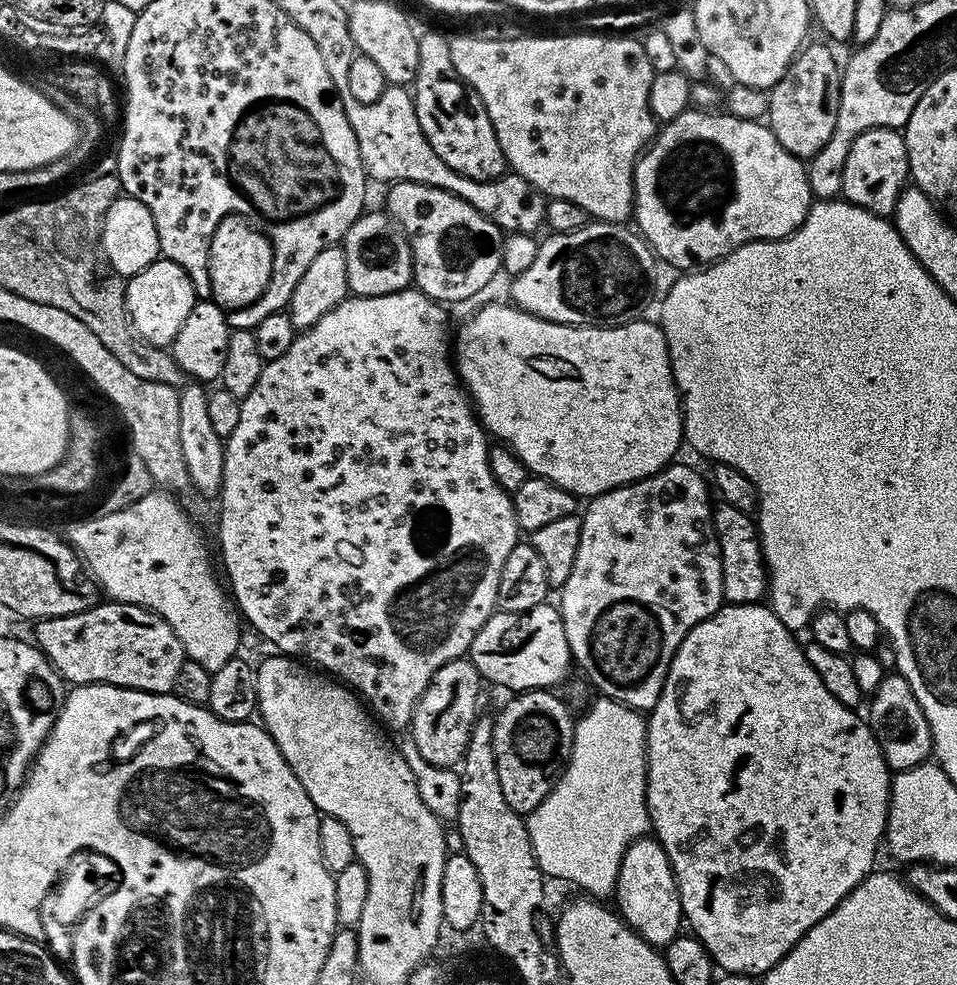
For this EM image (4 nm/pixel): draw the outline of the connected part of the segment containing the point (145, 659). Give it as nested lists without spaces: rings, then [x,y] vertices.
[[[100,602],[94,608],[84,612],[41,620],[35,625],[34,643],[52,663],[69,685],[113,684],[119,688],[133,688],[139,692],[172,692],[174,678],[178,678],[178,669],[185,660],[184,647],[178,642],[178,634],[156,612],[140,608],[136,604],[119,602]]]

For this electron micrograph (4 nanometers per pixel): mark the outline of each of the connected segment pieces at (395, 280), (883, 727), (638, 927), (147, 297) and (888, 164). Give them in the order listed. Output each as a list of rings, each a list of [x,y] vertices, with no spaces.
[[[365,211],[344,236],[342,247],[346,254],[348,290],[354,296],[381,296],[401,292],[413,283],[412,251],[404,231],[396,225],[387,211]]]
[[[895,670],[889,671],[870,693],[869,700],[872,701],[868,704],[866,719],[882,750],[882,758],[893,773],[910,770],[933,755],[926,714],[922,714],[922,706],[918,706],[918,698],[914,698],[914,690],[910,690],[910,682],[904,676]]]
[[[655,835],[641,836],[626,850],[618,870],[615,900],[615,907],[624,923],[629,924],[653,948],[663,949],[675,936],[681,935],[680,896],[676,892],[672,863],[666,850],[656,841]]]
[[[157,258],[150,266],[146,266],[146,270],[131,277],[124,293],[128,316],[132,319],[137,336],[159,348],[168,348],[171,345],[182,322],[186,322],[186,314],[190,314],[198,299],[186,270],[182,270],[182,266],[178,266],[173,260],[163,258]]]
[[[895,128],[866,130],[854,138],[842,166],[840,196],[875,216],[891,217],[901,192],[909,183],[908,155],[903,131]]]

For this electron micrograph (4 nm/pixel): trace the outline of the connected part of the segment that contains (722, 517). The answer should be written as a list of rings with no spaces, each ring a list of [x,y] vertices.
[[[720,502],[712,509],[712,525],[720,547],[725,601],[729,605],[761,603],[768,590],[768,568],[764,565],[764,551],[760,545],[757,521],[749,513],[734,510],[734,506]]]

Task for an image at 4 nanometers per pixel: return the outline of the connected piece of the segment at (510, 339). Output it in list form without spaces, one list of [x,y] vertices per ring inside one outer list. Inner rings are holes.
[[[511,302],[505,304],[488,304],[485,308],[480,308],[464,325],[460,328],[460,333],[455,333],[454,336],[454,360],[458,365],[458,375],[474,405],[474,411],[481,424],[484,425],[484,431],[488,433],[489,437],[495,438],[497,441],[503,442],[511,448],[513,454],[518,457],[520,461],[526,465],[529,473],[534,476],[541,476],[543,480],[550,481],[554,486],[558,486],[562,490],[566,490],[571,496],[577,498],[591,498],[594,496],[601,496],[603,492],[609,492],[615,488],[621,488],[624,484],[633,484],[635,480],[644,480],[647,476],[652,476],[655,472],[661,472],[662,469],[667,468],[669,464],[677,459],[676,451],[679,450],[680,444],[682,448],[682,441],[684,440],[684,414],[682,411],[682,401],[680,399],[680,392],[676,388],[676,379],[672,376],[672,363],[668,357],[668,343],[664,337],[664,331],[660,329],[659,323],[652,324],[645,318],[637,318],[628,321],[626,324],[614,324],[611,326],[593,326],[591,324],[559,324],[558,322],[550,322],[538,318],[529,312],[523,312],[521,308],[517,308]]]

